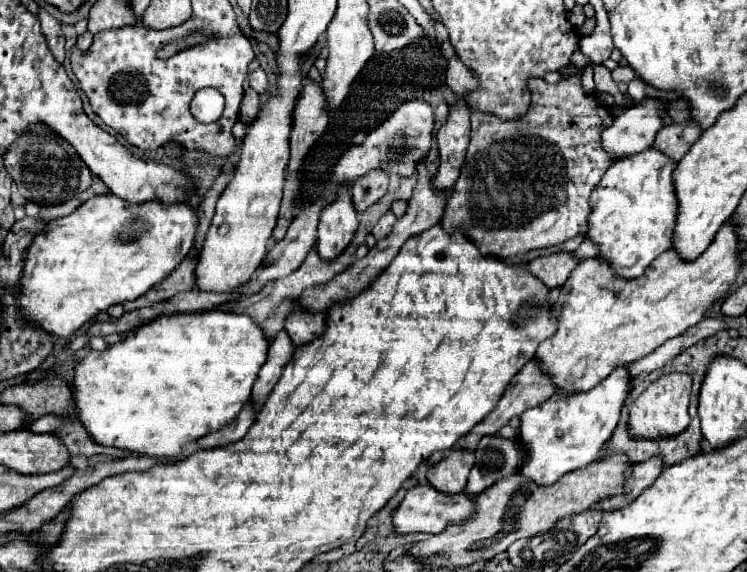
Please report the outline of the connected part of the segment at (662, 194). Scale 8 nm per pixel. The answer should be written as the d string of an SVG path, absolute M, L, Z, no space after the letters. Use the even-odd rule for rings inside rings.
M648 147L636 155L618 159L602 177L598 189L594 189L594 193L590 195L592 213L590 213L588 237L600 245L600 257L606 257L606 261L614 265L614 271L624 279L640 277L660 253L672 247L674 227L678 217L678 197L674 193L676 167L678 161L674 161L656 147Z

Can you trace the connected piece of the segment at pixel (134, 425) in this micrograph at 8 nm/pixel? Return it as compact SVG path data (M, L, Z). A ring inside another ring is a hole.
M214 309L156 317L108 349L90 351L76 365L74 387L80 421L96 443L138 451L148 457L176 457L186 443L220 431L238 417L250 401L268 349L270 339L248 315Z

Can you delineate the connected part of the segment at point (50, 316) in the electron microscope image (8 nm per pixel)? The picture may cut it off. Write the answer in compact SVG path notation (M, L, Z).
M106 193L88 199L72 215L54 219L30 245L24 277L22 277L22 313L30 321L38 321L42 329L56 337L70 337L98 311L106 311L114 303L140 297L160 281L164 281L190 253L196 241L198 211L190 203L162 203L160 199L146 203L128 203L118 195Z

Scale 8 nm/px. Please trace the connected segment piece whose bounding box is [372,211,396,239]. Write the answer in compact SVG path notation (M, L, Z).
M386 211L386 213L380 217L380 221L374 225L374 229L372 229L372 235L374 235L376 239L382 239L382 237L386 237L386 233L390 233L390 229L392 229L394 221L396 221L396 215L394 215L392 211Z

